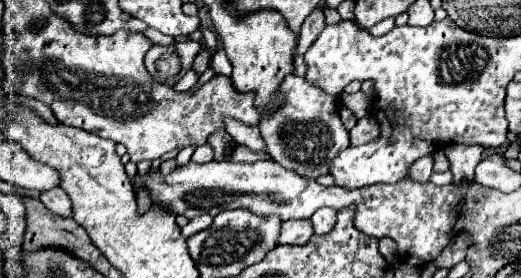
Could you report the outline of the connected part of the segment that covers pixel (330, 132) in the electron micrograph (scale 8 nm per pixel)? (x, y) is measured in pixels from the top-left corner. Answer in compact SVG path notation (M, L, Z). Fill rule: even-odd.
M286 76L280 90L286 94L284 108L268 112L260 120L260 132L266 144L266 152L288 170L304 174L306 178L316 178L328 174L328 160L336 152L350 146L348 130L338 116L338 98L322 92L318 86L310 84L300 76Z

